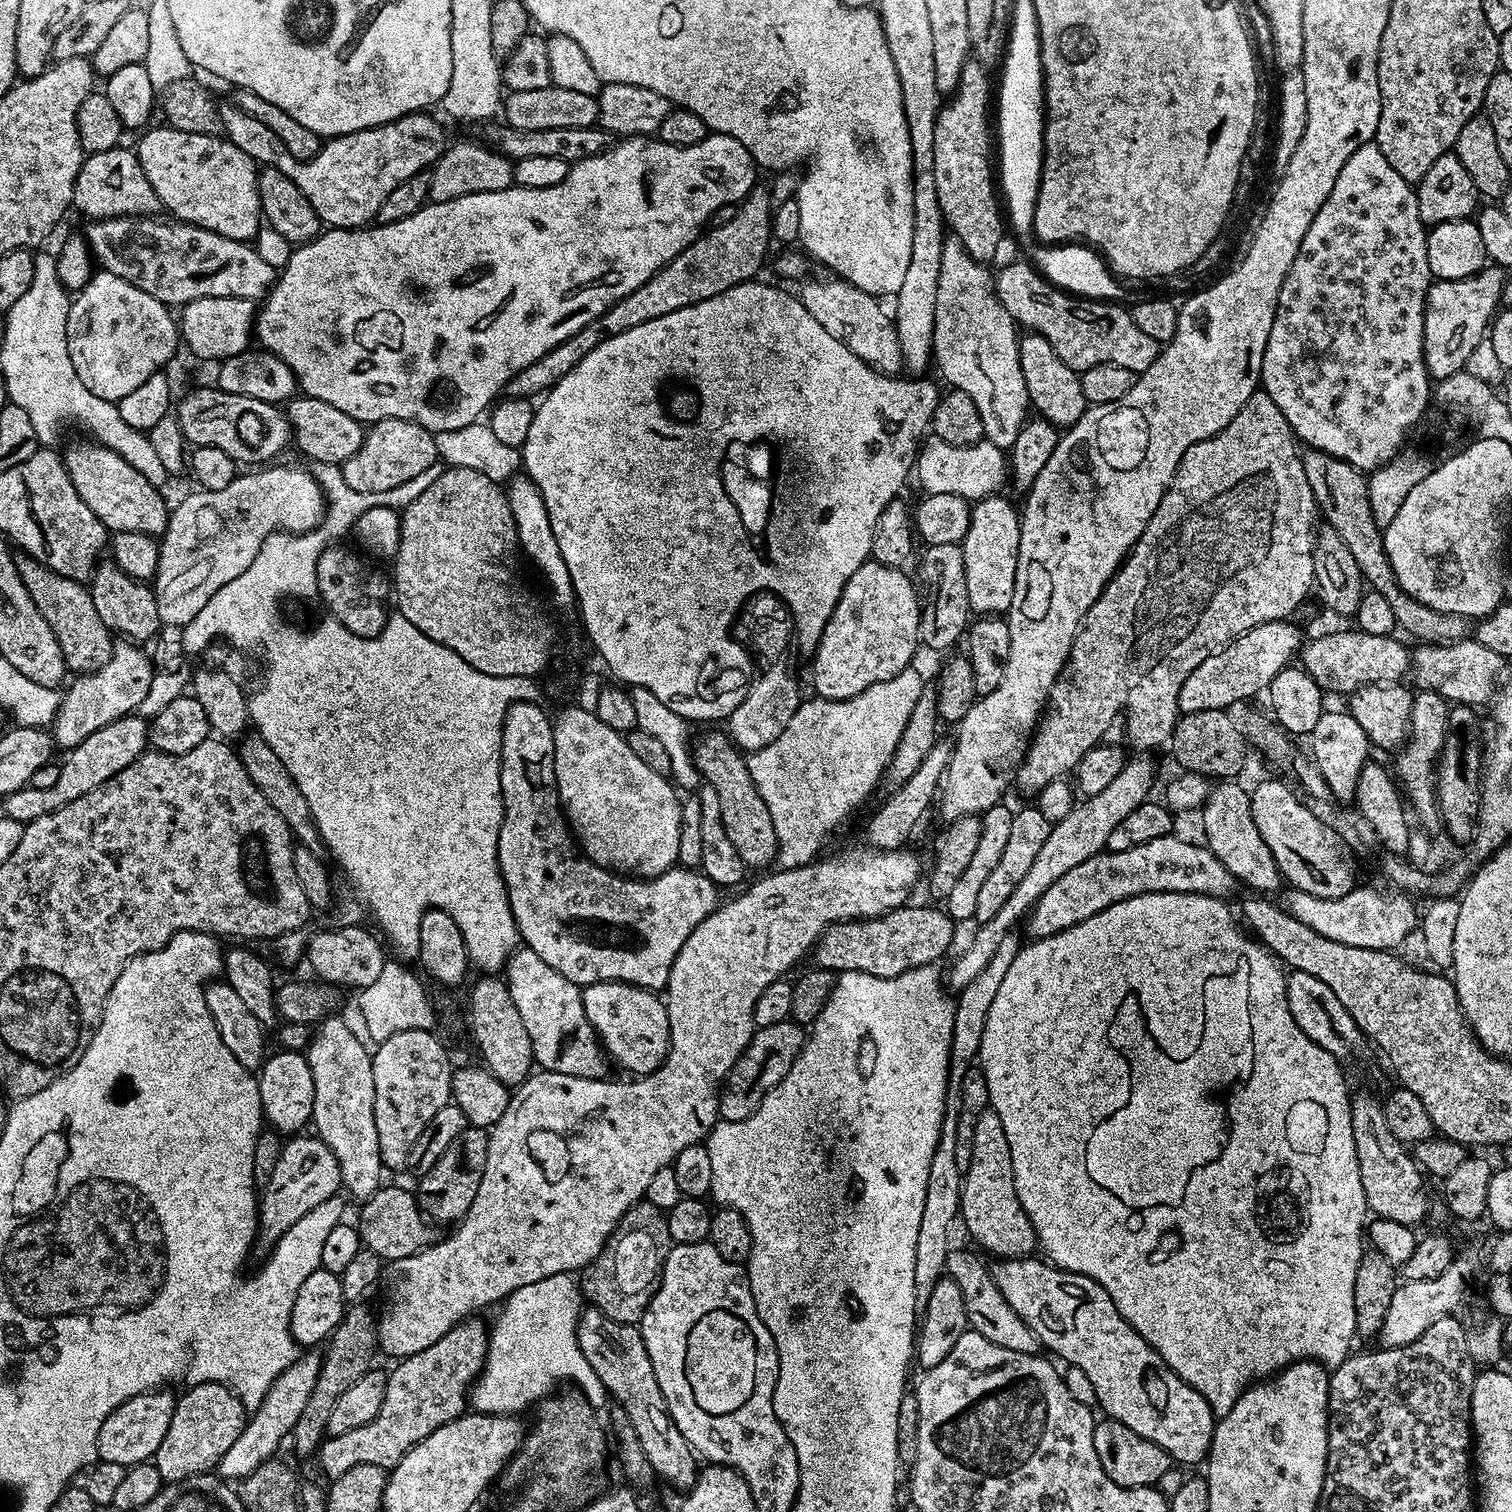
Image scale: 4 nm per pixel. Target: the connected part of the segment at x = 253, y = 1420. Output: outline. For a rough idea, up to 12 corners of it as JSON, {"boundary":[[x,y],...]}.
{"boundary":[[308,1350],[274,1378],[218,1465],[243,1481],[292,1435],[320,1373]]}

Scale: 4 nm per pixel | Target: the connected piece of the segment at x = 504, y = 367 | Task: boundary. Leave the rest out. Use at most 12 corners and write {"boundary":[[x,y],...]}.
{"boundary":[[732,136],[299,245],[259,347],[477,423],[739,205]]}

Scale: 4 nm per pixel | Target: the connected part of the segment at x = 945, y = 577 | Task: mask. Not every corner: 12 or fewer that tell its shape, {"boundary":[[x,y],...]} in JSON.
{"boundary":[[960,544],[927,545],[920,642],[944,652],[970,627]]}

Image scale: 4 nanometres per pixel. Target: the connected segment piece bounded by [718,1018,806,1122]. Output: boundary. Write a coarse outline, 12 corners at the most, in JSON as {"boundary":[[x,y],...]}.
{"boundary":[[791,1018],[756,1028],[723,1081],[719,1119],[742,1122],[803,1050]]}

